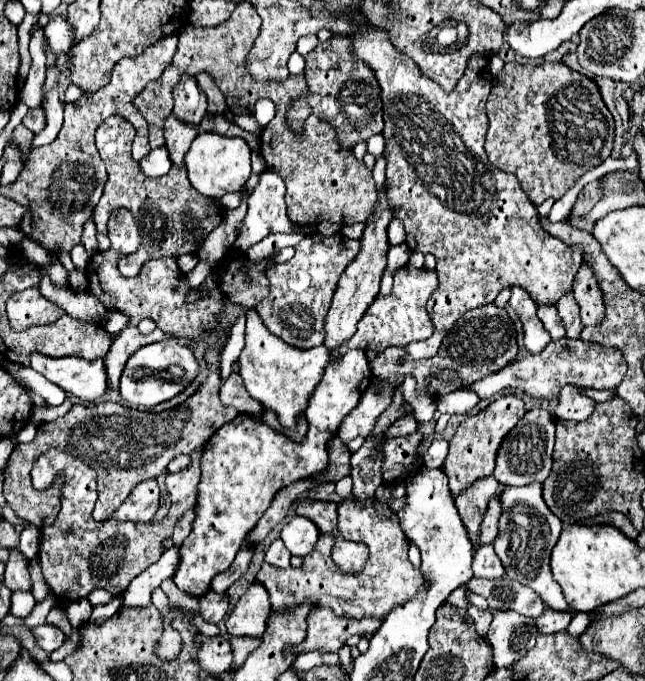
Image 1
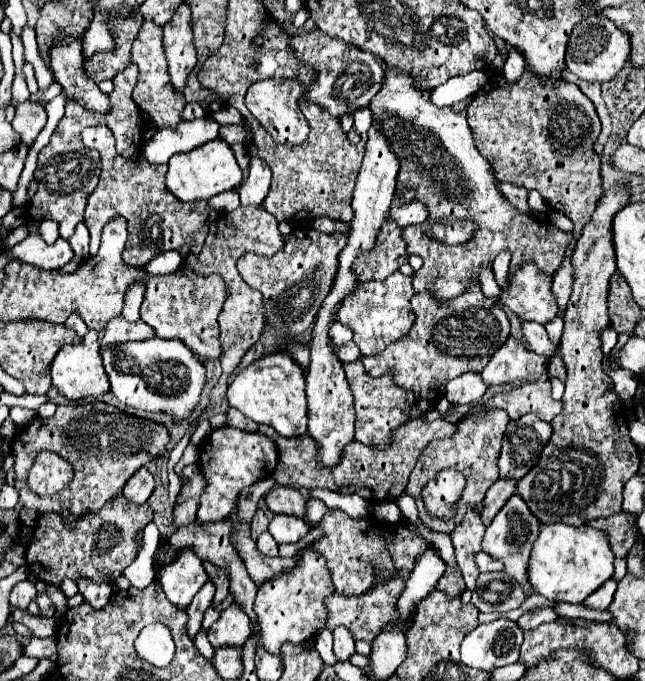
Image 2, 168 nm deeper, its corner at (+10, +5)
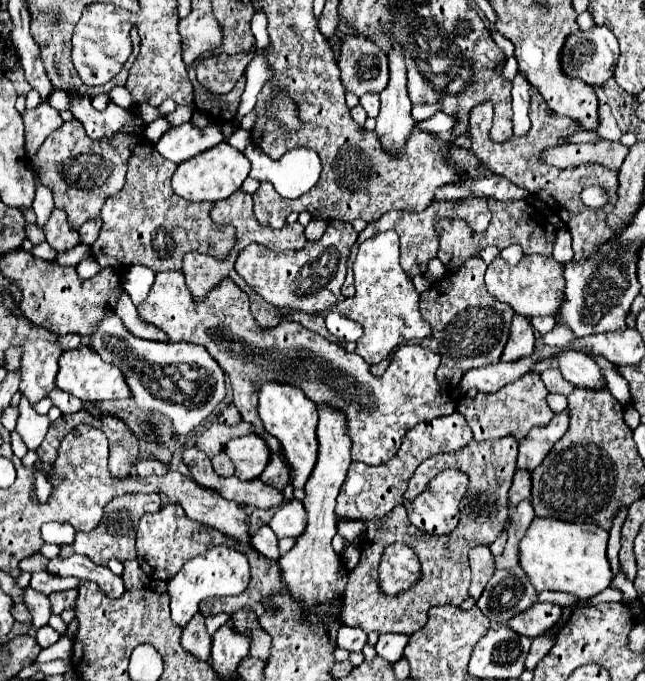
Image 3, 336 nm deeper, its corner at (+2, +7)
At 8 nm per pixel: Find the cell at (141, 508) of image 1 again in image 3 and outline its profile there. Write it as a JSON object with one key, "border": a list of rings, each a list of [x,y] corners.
{"border":[[[142,458],[142,460],[138,460],[138,464],[136,464],[136,472],[138,472],[142,478],[146,478],[146,476],[150,476],[150,474],[166,474],[166,472],[168,472],[168,466],[166,466],[164,462],[156,460],[156,458]]]}

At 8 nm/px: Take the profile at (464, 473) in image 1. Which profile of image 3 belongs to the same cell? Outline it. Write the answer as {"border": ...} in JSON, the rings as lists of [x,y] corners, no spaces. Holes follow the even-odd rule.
{"border":[[[512,436],[498,438],[498,440],[486,440],[476,442],[472,440],[466,448],[454,452],[454,454],[438,454],[428,460],[424,460],[414,476],[410,478],[406,496],[418,496],[422,490],[426,490],[428,482],[438,476],[442,470],[456,468],[470,478],[470,492],[466,494],[462,502],[462,516],[458,520],[458,526],[450,534],[434,536],[420,532],[412,528],[412,522],[408,520],[406,508],[396,506],[390,514],[381,519],[368,520],[366,526],[366,538],[360,546],[362,558],[356,570],[348,574],[348,584],[344,592],[344,608],[342,608],[342,620],[346,626],[362,628],[366,634],[414,634],[420,630],[428,620],[428,610],[432,606],[444,606],[452,604],[458,606],[468,598],[468,586],[470,586],[470,566],[468,566],[468,550],[484,544],[490,546],[498,534],[502,534],[506,520],[508,520],[508,490],[510,482],[516,472],[516,456],[518,456],[518,442]],[[392,542],[406,542],[412,546],[412,550],[418,554],[422,564],[422,578],[418,584],[412,586],[412,590],[396,596],[386,598],[378,590],[378,564],[382,550],[390,546]]]}

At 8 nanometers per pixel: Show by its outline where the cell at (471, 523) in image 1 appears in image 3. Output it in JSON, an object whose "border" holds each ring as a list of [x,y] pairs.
{"border":[[[476,546],[470,550],[470,568],[472,568],[472,584],[470,584],[470,598],[478,600],[486,582],[492,578],[496,572],[496,562],[494,556],[486,546]]]}

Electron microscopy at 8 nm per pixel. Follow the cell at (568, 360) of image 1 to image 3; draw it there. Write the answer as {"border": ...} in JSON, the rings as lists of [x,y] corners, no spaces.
{"border":[[[516,314],[512,318],[512,326],[510,326],[510,338],[508,338],[508,344],[504,348],[504,354],[502,354],[502,362],[514,362],[514,360],[520,360],[524,356],[530,356],[534,350],[534,332],[532,332],[532,326],[528,322],[526,316],[522,314]]]}

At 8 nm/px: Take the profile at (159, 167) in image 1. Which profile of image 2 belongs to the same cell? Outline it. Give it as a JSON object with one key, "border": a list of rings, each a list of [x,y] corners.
{"border":[[[210,116],[202,120],[182,122],[178,130],[160,128],[154,132],[152,138],[144,142],[142,152],[150,164],[166,164],[172,154],[190,152],[202,146],[204,142],[218,138],[218,128],[220,124]]]}

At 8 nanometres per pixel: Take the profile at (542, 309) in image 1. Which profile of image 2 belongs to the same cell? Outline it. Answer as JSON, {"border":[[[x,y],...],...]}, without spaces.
{"border":[[[534,264],[520,266],[508,284],[510,288],[502,290],[500,302],[504,302],[518,318],[534,320],[544,326],[558,314],[550,292],[552,278],[534,268]]]}

